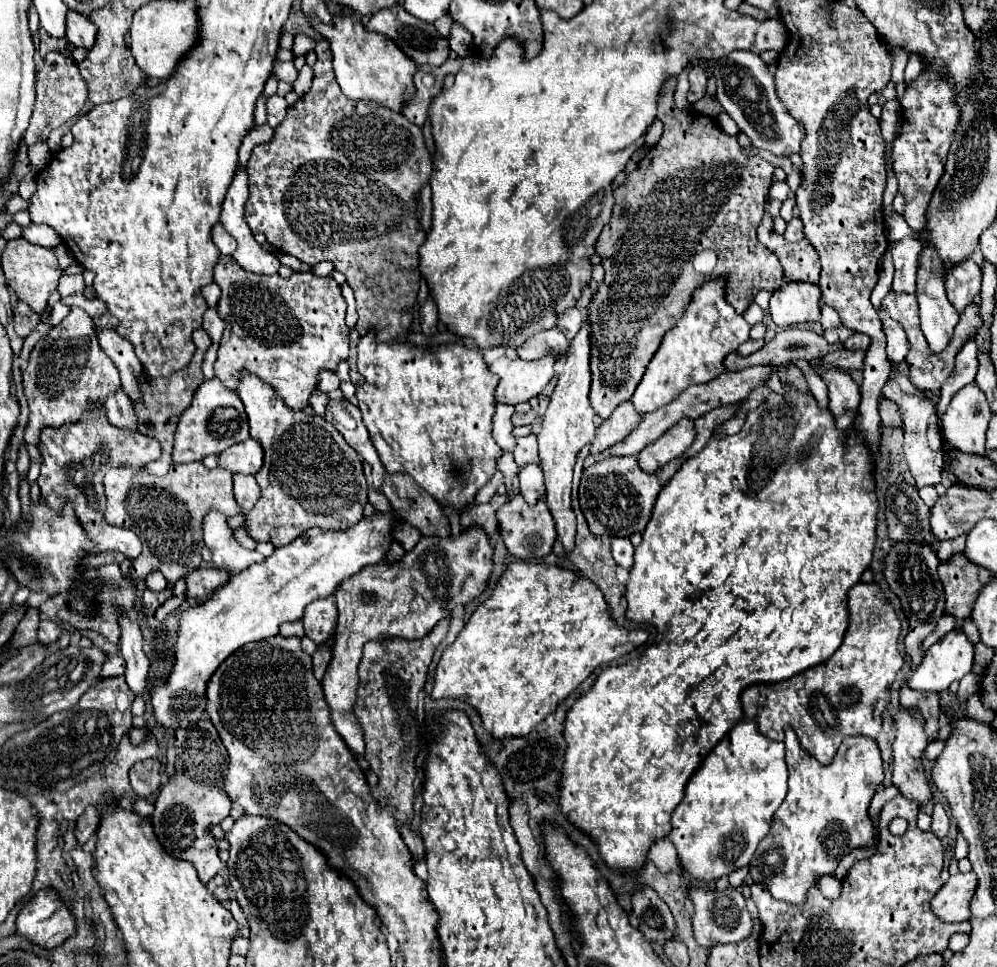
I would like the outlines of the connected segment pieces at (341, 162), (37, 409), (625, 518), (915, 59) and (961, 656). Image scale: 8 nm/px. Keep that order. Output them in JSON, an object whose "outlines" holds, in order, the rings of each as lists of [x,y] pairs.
{"outlines":[[[[321,38],[317,42],[317,62],[313,66],[313,84],[311,90],[301,96],[293,106],[289,106],[285,120],[275,128],[275,136],[271,138],[271,142],[259,144],[253,148],[251,152],[251,160],[247,164],[247,174],[249,174],[249,198],[245,202],[245,220],[249,224],[249,228],[253,232],[263,232],[267,242],[283,252],[283,254],[291,254],[295,258],[299,258],[301,262],[313,266],[321,260],[329,260],[333,262],[335,270],[339,270],[341,274],[345,274],[347,284],[353,288],[355,292],[355,300],[357,300],[357,312],[359,312],[359,320],[357,320],[357,332],[361,336],[375,332],[377,342],[393,342],[395,338],[403,336],[411,322],[413,322],[413,306],[417,300],[417,290],[419,290],[419,246],[425,242],[425,230],[419,224],[417,218],[417,194],[419,190],[429,184],[429,176],[431,176],[431,154],[427,150],[425,144],[425,136],[423,136],[423,128],[421,126],[413,126],[413,122],[409,122],[403,114],[395,114],[375,102],[353,102],[349,98],[345,98],[345,94],[341,94],[341,88],[337,86],[337,80],[333,78],[333,68],[331,68],[331,54],[329,54],[329,42],[325,42],[325,38]]],[[[71,306],[69,316],[33,346],[23,370],[23,388],[31,410],[25,442],[37,448],[41,444],[39,434],[43,428],[61,428],[65,424],[79,422],[89,404],[103,404],[109,394],[121,390],[119,372],[101,350],[93,320],[83,308]]],[[[611,456],[583,470],[579,504],[589,522],[589,530],[593,534],[607,534],[607,536],[631,536],[635,532],[643,532],[651,518],[661,488],[671,480],[671,476],[681,468],[685,460],[687,460],[685,456],[679,456],[673,462],[661,466],[661,470],[645,474],[639,468],[637,456],[619,456],[619,458]]],[[[911,56],[909,58],[909,64],[907,64],[907,68],[905,68],[905,82],[909,84],[909,82],[913,82],[921,72],[923,72],[923,62],[921,62],[921,58],[919,56]]],[[[951,630],[927,648],[923,662],[913,672],[909,686],[915,690],[943,692],[951,682],[961,680],[973,666],[975,644],[963,630]]]]}

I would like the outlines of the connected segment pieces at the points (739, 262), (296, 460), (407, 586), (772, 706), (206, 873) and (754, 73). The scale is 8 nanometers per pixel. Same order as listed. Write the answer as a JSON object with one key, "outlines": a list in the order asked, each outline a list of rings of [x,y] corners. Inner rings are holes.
{"outlines":[[[[667,78],[661,94],[657,96],[657,118],[665,124],[661,140],[639,162],[637,170],[629,174],[627,182],[615,190],[617,204],[613,208],[613,218],[603,228],[595,244],[597,254],[603,258],[605,280],[589,304],[589,320],[593,328],[593,384],[589,402],[595,414],[603,420],[607,420],[621,402],[633,396],[647,364],[661,344],[661,338],[677,324],[699,286],[715,278],[725,278],[727,302],[743,314],[759,290],[775,290],[785,280],[777,254],[773,254],[767,246],[761,246],[757,240],[757,226],[761,224],[767,190],[773,180],[773,164],[759,156],[745,158],[737,138],[727,136],[715,120],[693,110],[679,110],[673,100],[675,86],[677,78]],[[623,208],[629,208],[625,218],[621,216]],[[705,248],[711,248],[717,254],[717,270],[711,276],[703,276],[693,270],[691,256]]],[[[251,374],[241,376],[239,398],[245,404],[245,412],[251,426],[251,438],[255,438],[263,452],[265,462],[263,468],[255,474],[257,484],[261,486],[261,500],[255,508],[245,514],[245,530],[255,542],[271,542],[273,546],[287,546],[293,542],[301,532],[309,528],[323,528],[323,530],[345,530],[355,526],[363,518],[363,506],[367,504],[367,478],[363,474],[363,460],[353,450],[341,434],[337,434],[335,426],[329,426],[323,416],[317,416],[311,408],[295,412],[287,408],[281,398],[271,390],[269,384],[261,382]]],[[[471,528],[457,538],[421,538],[397,564],[365,566],[337,588],[339,622],[331,662],[321,684],[325,702],[331,710],[331,722],[355,756],[365,754],[365,734],[361,734],[361,726],[357,726],[357,716],[353,716],[359,682],[357,666],[361,662],[363,646],[371,640],[417,640],[427,636],[441,618],[471,600],[471,590],[481,590],[487,584],[491,574],[491,554],[493,546],[487,534],[479,528]],[[365,590],[373,590],[375,604],[367,606],[361,602],[361,592]]],[[[859,582],[849,590],[849,626],[843,644],[823,664],[817,664],[777,684],[755,684],[741,694],[745,720],[753,720],[759,732],[783,742],[783,726],[789,724],[801,748],[821,764],[829,764],[847,736],[877,738],[881,714],[889,702],[889,690],[903,666],[897,640],[901,622],[881,588]]],[[[203,718],[199,724],[175,732],[175,772],[169,776],[167,784],[161,788],[155,800],[155,812],[151,816],[151,826],[155,830],[161,846],[175,858],[187,860],[197,868],[199,880],[207,884],[215,874],[219,874],[227,864],[219,858],[219,846],[211,828],[219,824],[231,812],[231,798],[225,794],[225,766],[229,766],[225,746],[217,738],[213,724]]],[[[745,50],[725,54],[723,58],[719,58],[715,66],[715,80],[717,80],[717,98],[721,106],[737,122],[739,130],[749,136],[753,148],[769,150],[771,154],[785,158],[801,154],[801,140],[805,138],[805,130],[785,110],[785,104],[777,98],[775,78],[767,70],[767,64],[757,54],[749,54]]]]}

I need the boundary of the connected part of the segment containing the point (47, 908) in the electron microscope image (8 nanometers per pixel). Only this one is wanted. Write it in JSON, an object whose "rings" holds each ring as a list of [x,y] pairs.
{"rings":[[[53,890],[37,892],[19,912],[15,926],[15,934],[45,950],[55,950],[75,934],[75,920]]]}

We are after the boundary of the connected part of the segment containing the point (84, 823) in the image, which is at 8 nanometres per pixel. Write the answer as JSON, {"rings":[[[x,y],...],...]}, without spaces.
{"rings":[[[87,806],[85,812],[79,816],[77,820],[77,830],[75,830],[75,836],[79,840],[79,844],[85,844],[95,832],[97,832],[97,826],[101,822],[101,810],[97,806]]]}

